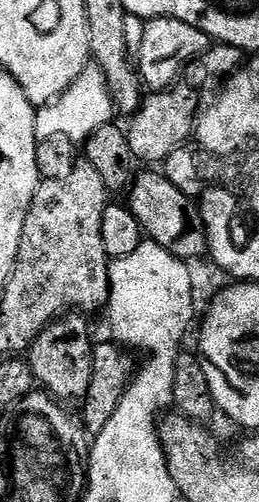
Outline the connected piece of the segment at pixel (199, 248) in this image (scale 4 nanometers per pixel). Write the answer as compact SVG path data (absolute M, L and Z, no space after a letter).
M139 172L128 190L128 196L128 207L132 215L136 215L143 234L149 240L155 241L164 247L164 251L187 263L193 262L193 257L207 256L206 228L202 223L201 212L184 191L179 191L177 187L172 187L172 183L168 183L165 173Z

